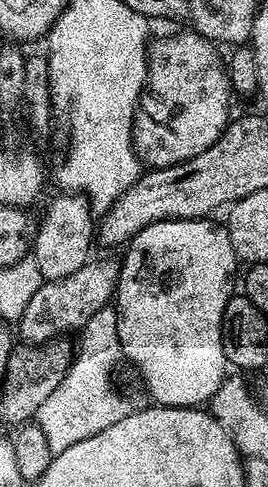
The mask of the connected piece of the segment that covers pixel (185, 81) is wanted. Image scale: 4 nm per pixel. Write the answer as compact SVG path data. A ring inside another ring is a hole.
M194 32L159 38L147 48L147 84L135 109L131 143L147 168L176 166L214 144L232 117L227 105L233 99L216 43Z

